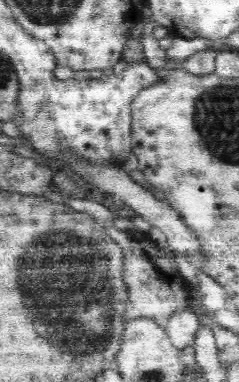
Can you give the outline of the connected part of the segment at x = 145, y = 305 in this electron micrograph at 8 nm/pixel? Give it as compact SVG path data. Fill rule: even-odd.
M143 232L129 233L133 244L128 252L123 252L124 256L124 282L128 285L128 302L123 316L124 324L132 318L148 317L156 321L158 325L164 327L168 324L172 313L176 311L192 311L200 301L200 294L191 292L170 256L158 248L155 243Z

